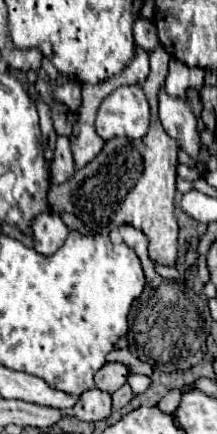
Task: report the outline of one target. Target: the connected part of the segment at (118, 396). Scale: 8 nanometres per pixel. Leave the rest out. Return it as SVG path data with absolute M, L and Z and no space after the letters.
M125 385L125 387L121 387L119 391L115 391L111 397L113 397L113 405L115 405L115 409L119 409L119 407L131 403L133 397L135 397L135 393L133 393L133 389L131 389L129 385Z

